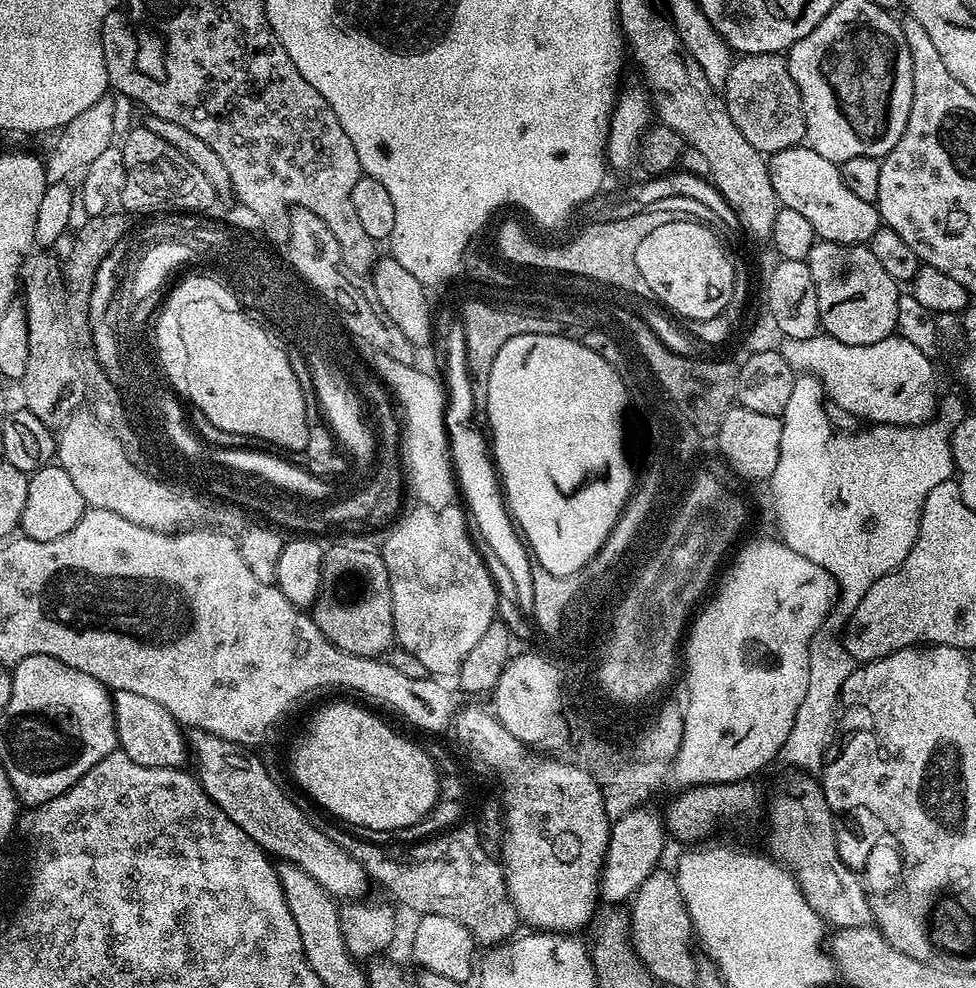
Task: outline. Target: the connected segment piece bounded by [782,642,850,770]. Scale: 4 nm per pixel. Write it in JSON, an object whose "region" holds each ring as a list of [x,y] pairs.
{"region":[[[814,642],[810,646],[810,650],[808,651],[808,669],[810,670],[810,682],[806,682],[806,698],[802,698],[802,706],[798,710],[798,714],[794,718],[794,727],[790,729],[790,738],[786,738],[786,742],[784,743],[784,751],[782,753],[782,760],[785,760],[786,763],[792,764],[793,769],[804,769],[810,770],[806,768],[816,768],[822,762],[822,750],[825,749],[824,740],[829,739],[833,735],[834,732],[834,709],[836,707],[836,699],[838,698],[838,694],[840,693],[840,684],[842,682],[846,682],[850,679],[850,673],[848,673],[848,664],[850,665],[850,657],[848,655],[848,651],[846,650],[846,646],[843,642],[836,642],[836,644],[820,644],[821,642]]]}

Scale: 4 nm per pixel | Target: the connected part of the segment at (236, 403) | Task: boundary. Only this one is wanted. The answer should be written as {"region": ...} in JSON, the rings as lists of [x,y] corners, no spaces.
{"region":[[[184,276],[188,284],[185,288],[180,288],[180,293],[173,296],[170,292],[167,294],[172,298],[172,304],[169,307],[161,307],[158,312],[158,320],[160,318],[160,330],[158,330],[159,350],[161,352],[161,360],[166,365],[166,374],[168,375],[168,383],[185,401],[189,400],[191,407],[195,411],[200,412],[206,417],[209,425],[218,431],[228,432],[229,437],[235,436],[253,436],[256,440],[265,440],[268,445],[276,450],[283,450],[285,453],[296,452],[303,453],[306,442],[308,441],[308,415],[306,414],[306,402],[304,401],[304,390],[299,385],[298,378],[295,377],[294,370],[291,369],[291,364],[286,358],[286,354],[280,346],[273,341],[268,344],[267,338],[261,338],[257,328],[252,328],[249,320],[237,318],[232,300],[224,299],[224,291],[220,288],[215,288],[211,282],[190,280]]]}

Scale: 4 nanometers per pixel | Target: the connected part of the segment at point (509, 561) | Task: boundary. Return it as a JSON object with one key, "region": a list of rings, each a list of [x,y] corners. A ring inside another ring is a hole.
{"region":[[[464,420],[464,424],[460,424],[460,440],[450,445],[450,456],[454,461],[454,471],[458,477],[458,488],[462,496],[468,499],[467,511],[478,526],[478,530],[482,530],[482,538],[490,542],[494,554],[498,554],[498,559],[506,565],[506,571],[514,581],[514,590],[518,594],[520,608],[526,614],[531,614],[534,610],[533,575],[528,572],[528,560],[524,560],[524,552],[520,552],[520,544],[516,544],[516,536],[512,536],[512,528],[508,528],[508,520],[504,520],[500,500],[496,500],[496,484],[492,484],[492,472],[488,472],[488,464],[493,457],[490,452],[476,452],[476,448],[481,448],[485,443],[485,434],[472,432],[472,420]],[[460,444],[468,444],[468,452],[464,452],[464,456],[460,456]]]}

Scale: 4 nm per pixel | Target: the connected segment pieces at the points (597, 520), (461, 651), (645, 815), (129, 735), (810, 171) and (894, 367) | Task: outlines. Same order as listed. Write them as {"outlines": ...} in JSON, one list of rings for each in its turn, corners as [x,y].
{"outlines":[[[[518,334],[518,338],[510,338],[498,356],[494,358],[493,369],[490,370],[489,384],[492,392],[490,402],[490,452],[503,468],[508,480],[508,496],[512,496],[512,508],[516,508],[516,516],[528,528],[528,536],[532,536],[532,544],[536,544],[536,552],[540,552],[540,560],[554,575],[574,576],[581,568],[598,554],[612,532],[614,519],[623,512],[629,502],[626,488],[626,470],[628,456],[624,453],[624,411],[630,408],[629,393],[618,373],[608,365],[594,350],[584,346],[581,341],[569,336],[551,336],[550,334]]],[[[450,503],[444,508],[416,506],[413,512],[405,511],[391,525],[392,533],[382,547],[390,574],[395,643],[415,654],[436,678],[455,677],[466,654],[498,616],[496,587],[472,545],[465,509],[456,507]]],[[[650,807],[635,808],[611,825],[598,892],[603,899],[605,896],[612,906],[623,905],[620,904],[623,900],[631,901],[642,882],[645,882],[651,872],[656,870],[661,863],[659,860],[664,852],[666,829],[661,813],[651,812],[648,808]]],[[[118,690],[111,693],[112,713],[116,727],[116,742],[119,751],[138,762],[138,766],[155,768],[184,768],[190,760],[190,744],[185,729],[160,703],[146,698],[143,694],[134,694],[130,690]]],[[[801,146],[774,152],[767,157],[767,163],[779,203],[797,214],[803,214],[810,221],[810,226],[814,226],[820,240],[867,245],[872,235],[882,227],[880,210],[875,203],[853,194],[846,187],[846,182],[842,182],[839,167],[812,148]]],[[[817,334],[808,339],[786,338],[781,343],[783,344],[779,345],[778,350],[793,371],[815,376],[823,385],[829,401],[843,407],[865,423],[912,427],[916,424],[927,423],[937,411],[938,399],[936,400],[936,376],[933,361],[897,334],[887,336],[881,342],[870,346],[850,346],[849,343],[839,342],[838,339],[827,334]]]]}

